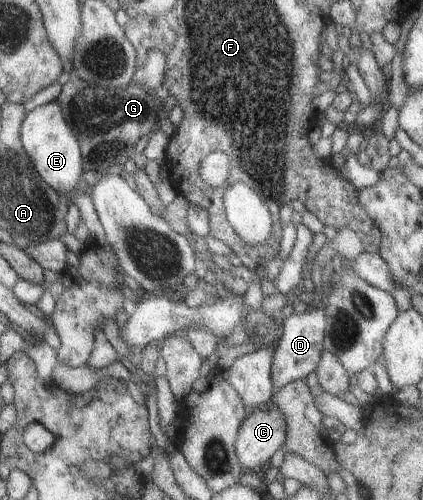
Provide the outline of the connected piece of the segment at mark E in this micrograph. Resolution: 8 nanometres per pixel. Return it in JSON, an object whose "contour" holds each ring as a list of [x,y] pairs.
{"contour":[[[57,101],[39,105],[35,109],[26,112],[21,125],[19,126],[19,141],[23,151],[28,155],[33,169],[39,175],[39,179],[59,195],[67,197],[73,192],[73,187],[82,178],[83,161],[81,148],[76,137],[64,121]]]}

